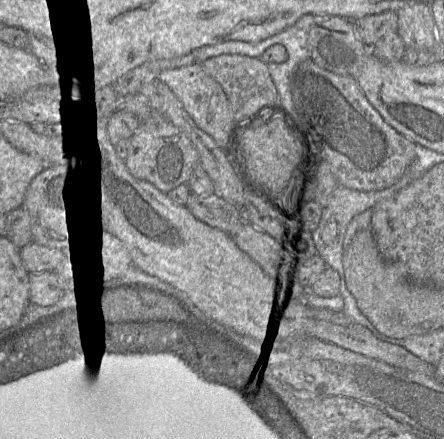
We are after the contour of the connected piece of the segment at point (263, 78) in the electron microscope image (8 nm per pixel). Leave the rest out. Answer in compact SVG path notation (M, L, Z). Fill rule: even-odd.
M221 54L201 63L207 73L222 87L234 119L248 115L258 108L279 101L279 94L269 74L268 66L258 57L241 54Z

